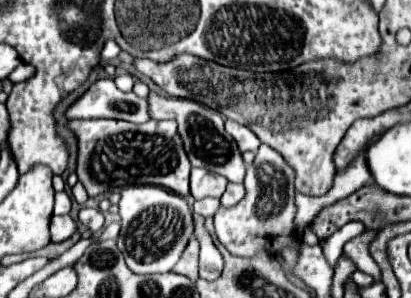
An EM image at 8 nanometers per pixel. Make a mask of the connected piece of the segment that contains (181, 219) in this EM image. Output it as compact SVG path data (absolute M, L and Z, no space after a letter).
M129 185L122 188L118 206L122 218L118 248L124 254L128 268L138 274L170 272L194 232L192 214L186 200L162 186Z

